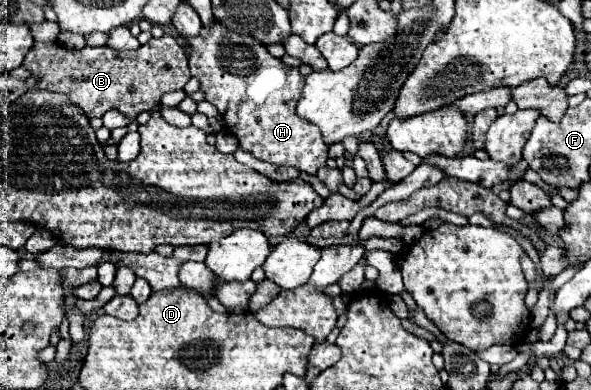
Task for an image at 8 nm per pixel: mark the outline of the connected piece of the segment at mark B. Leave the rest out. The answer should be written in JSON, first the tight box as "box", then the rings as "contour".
{"box":[22,34,190,120],"contour":[[[168,34],[160,40],[152,38],[148,44],[132,52],[114,50],[110,46],[86,46],[72,52],[58,42],[34,42],[22,66],[38,78],[38,88],[66,94],[70,102],[80,106],[90,120],[102,118],[112,108],[128,120],[136,120],[140,112],[150,112],[156,108],[166,92],[184,90],[190,80],[186,50],[174,36]]]}

